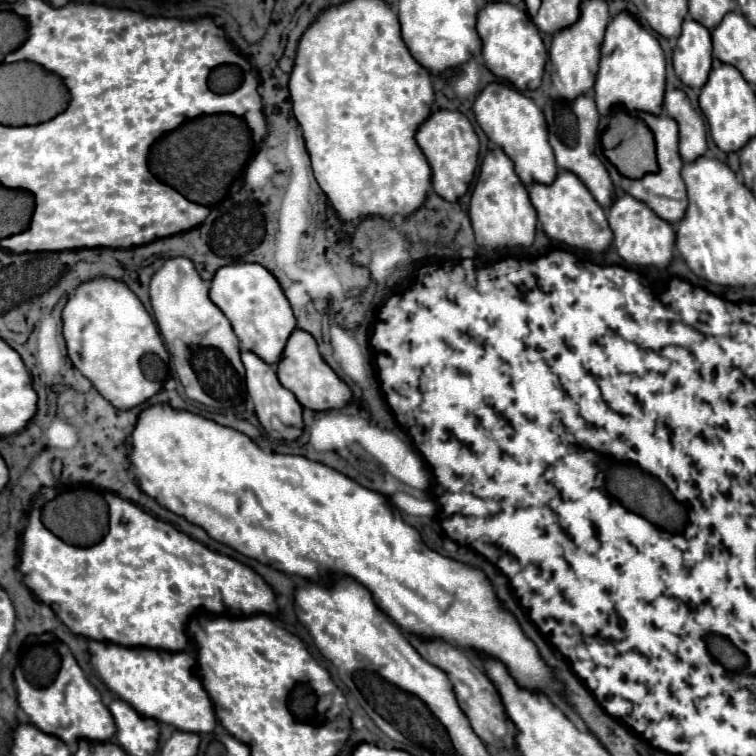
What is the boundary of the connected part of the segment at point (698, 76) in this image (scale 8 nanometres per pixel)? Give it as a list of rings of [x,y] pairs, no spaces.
[[[685,17],[683,31],[673,49],[673,69],[689,87],[701,87],[711,71],[711,33],[701,23]]]

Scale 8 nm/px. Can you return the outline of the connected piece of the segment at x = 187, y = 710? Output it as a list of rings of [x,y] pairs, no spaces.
[[[89,641],[89,653],[91,653],[91,665],[99,673],[99,677],[105,681],[105,685],[119,695],[119,699],[133,705],[141,715],[153,717],[161,723],[173,725],[181,731],[191,733],[209,733],[215,727],[215,713],[211,699],[207,691],[201,685],[201,679],[197,677],[197,661],[187,651],[163,651],[163,649],[149,649],[149,647],[121,647],[105,641]]]

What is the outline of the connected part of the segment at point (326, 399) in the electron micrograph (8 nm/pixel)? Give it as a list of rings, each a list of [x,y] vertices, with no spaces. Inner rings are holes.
[[[295,329],[291,333],[291,337],[289,337],[289,341],[285,345],[285,351],[283,351],[281,359],[277,361],[277,379],[285,389],[289,389],[297,397],[297,401],[303,407],[309,407],[313,411],[339,409],[351,399],[351,389],[323,361],[313,335],[309,335],[303,329]]]

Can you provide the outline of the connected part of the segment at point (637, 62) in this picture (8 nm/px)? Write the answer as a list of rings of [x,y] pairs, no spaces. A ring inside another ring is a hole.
[[[627,11],[617,13],[605,31],[601,45],[601,63],[593,87],[593,97],[601,115],[611,113],[611,107],[625,107],[627,111],[647,111],[653,115],[663,113],[665,93],[665,57],[659,41],[639,25]]]

